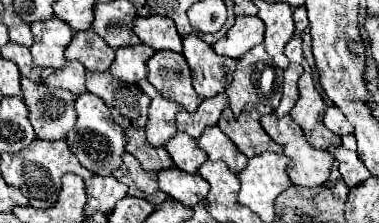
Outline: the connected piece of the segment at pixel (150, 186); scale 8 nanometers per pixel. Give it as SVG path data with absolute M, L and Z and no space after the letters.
M127 153L123 157L123 167L119 167L119 171L115 171L115 177L117 177L117 181L121 181L123 185L129 187L131 197L147 199L151 205L159 205L167 199L167 193L159 191L157 175L143 171L141 163L131 153Z

